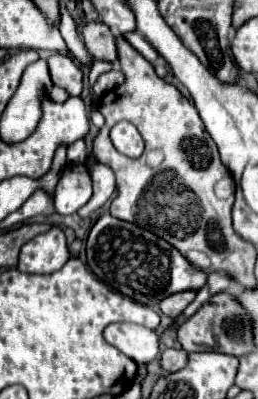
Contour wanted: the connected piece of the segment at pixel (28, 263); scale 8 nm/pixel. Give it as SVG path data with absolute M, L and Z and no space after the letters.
M52 227L22 247L18 269L28 273L52 273L62 269L68 259L66 237L60 227Z

